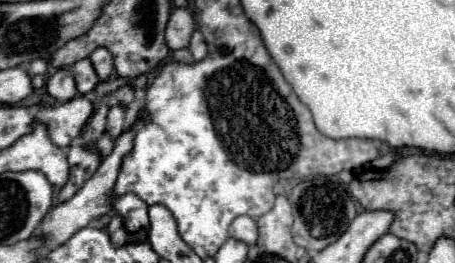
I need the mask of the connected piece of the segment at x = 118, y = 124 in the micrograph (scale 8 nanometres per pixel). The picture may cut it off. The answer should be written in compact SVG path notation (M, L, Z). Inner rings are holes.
M114 105L108 113L108 125L106 125L106 131L112 135L112 137L118 137L122 131L124 131L124 107L122 105Z

